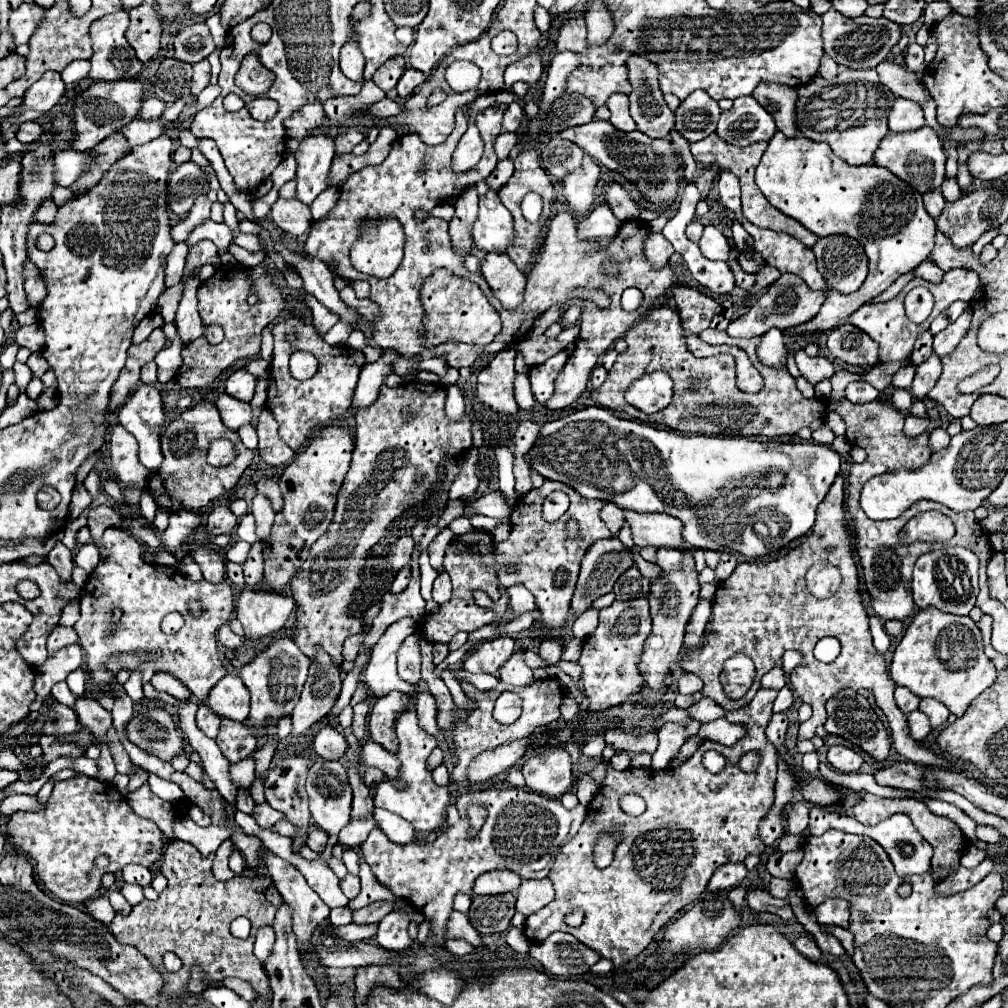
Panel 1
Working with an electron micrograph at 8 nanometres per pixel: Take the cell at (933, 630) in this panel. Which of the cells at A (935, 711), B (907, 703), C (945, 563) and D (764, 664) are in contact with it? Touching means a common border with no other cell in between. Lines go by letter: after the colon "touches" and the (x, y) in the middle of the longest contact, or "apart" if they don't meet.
A: touches (939, 701)
B: touches (909, 689)
C: touches (943, 611)
D: touches (890, 677)

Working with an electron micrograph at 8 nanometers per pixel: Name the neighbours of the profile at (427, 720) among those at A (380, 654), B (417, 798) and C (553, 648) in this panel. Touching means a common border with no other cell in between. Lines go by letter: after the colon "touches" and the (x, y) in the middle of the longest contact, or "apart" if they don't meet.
A: touches (421, 690)
B: touches (417, 722)
C: apart

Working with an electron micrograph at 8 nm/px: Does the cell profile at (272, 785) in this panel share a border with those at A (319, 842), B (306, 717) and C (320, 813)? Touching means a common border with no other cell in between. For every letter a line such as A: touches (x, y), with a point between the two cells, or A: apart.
A: touches (306, 834)
B: apart
C: touches (307, 795)

